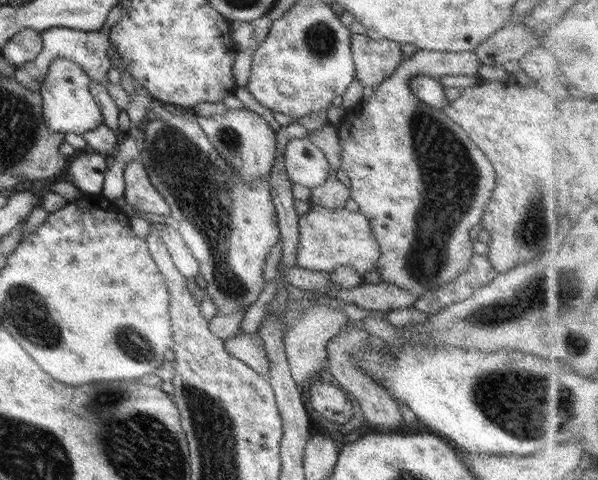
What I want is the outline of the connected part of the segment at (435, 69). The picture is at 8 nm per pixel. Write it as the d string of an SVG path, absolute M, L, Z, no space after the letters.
M418 49L409 59L404 59L387 80L374 88L373 96L367 102L360 100L346 110L344 118L336 126L341 148L340 168L351 181L350 198L359 205L358 212L369 221L380 246L376 270L383 281L415 296L445 287L470 267L474 251L469 232L473 226L482 223L485 204L491 198L491 188L495 186L495 170L467 133L444 110L425 104L411 92L408 80L417 75L438 79L457 75L473 79L478 77L481 64L480 58L471 51Z

